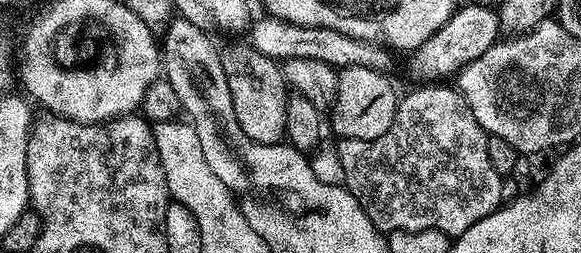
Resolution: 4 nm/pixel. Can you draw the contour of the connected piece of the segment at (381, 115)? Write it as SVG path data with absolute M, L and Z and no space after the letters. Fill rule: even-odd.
M342 66L337 70L337 91L331 107L333 114L333 130L338 139L375 140L391 128L395 120L395 112L399 94L393 91L386 75L379 70L362 66Z

